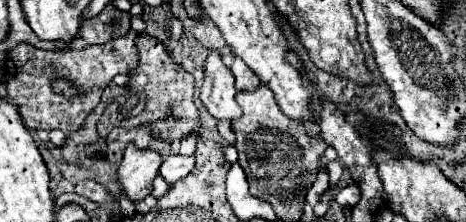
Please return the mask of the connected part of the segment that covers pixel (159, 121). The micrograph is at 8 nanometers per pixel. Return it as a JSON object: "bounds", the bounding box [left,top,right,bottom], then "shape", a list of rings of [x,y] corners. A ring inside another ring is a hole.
{"bounds":[98,34,200,142],"shape":[[[140,34],[136,38],[136,48],[140,52],[140,64],[134,72],[130,72],[132,76],[132,82],[128,84],[132,90],[136,90],[142,100],[146,102],[142,114],[138,116],[120,116],[118,114],[118,104],[110,104],[106,108],[106,112],[102,114],[100,122],[98,122],[98,132],[100,134],[108,134],[108,126],[124,126],[124,128],[132,128],[132,126],[150,126],[150,132],[154,138],[160,138],[160,140],[166,140],[166,142],[174,142],[174,140],[182,140],[190,134],[198,134],[200,130],[200,114],[198,114],[198,108],[194,103],[194,76],[188,74],[182,66],[178,66],[170,54],[166,52],[164,44],[152,36],[146,36],[146,34]],[[160,102],[168,102],[168,104],[160,104]],[[124,120],[124,122],[122,122]]]}

